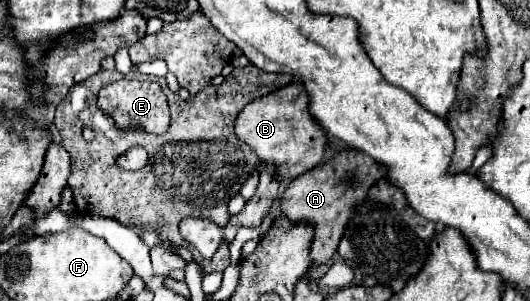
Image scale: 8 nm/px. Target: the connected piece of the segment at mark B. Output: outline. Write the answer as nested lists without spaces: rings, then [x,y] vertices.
[[[292,82],[292,84],[280,88],[280,90],[272,92],[272,94],[266,94],[266,96],[262,96],[262,98],[258,98],[258,100],[252,100],[252,102],[240,112],[240,116],[238,116],[238,120],[236,120],[236,136],[238,136],[240,140],[244,140],[244,142],[258,154],[258,158],[260,158],[262,162],[266,162],[266,164],[276,164],[278,176],[288,178],[288,180],[300,176],[302,172],[312,170],[314,166],[318,166],[318,164],[326,158],[324,146],[328,148],[328,144],[330,144],[330,140],[328,140],[326,132],[322,130],[322,126],[310,116],[310,112],[308,112],[308,102],[310,102],[310,98],[308,98],[308,92],[304,90],[304,84],[302,84],[302,82]]]

